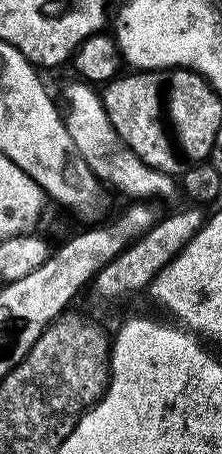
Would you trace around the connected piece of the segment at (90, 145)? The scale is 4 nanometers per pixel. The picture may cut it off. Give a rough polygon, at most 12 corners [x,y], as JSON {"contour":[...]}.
{"contour":[[64,84],[69,136],[102,183],[131,200],[171,198],[172,175],[144,162],[109,122],[100,93]]}

